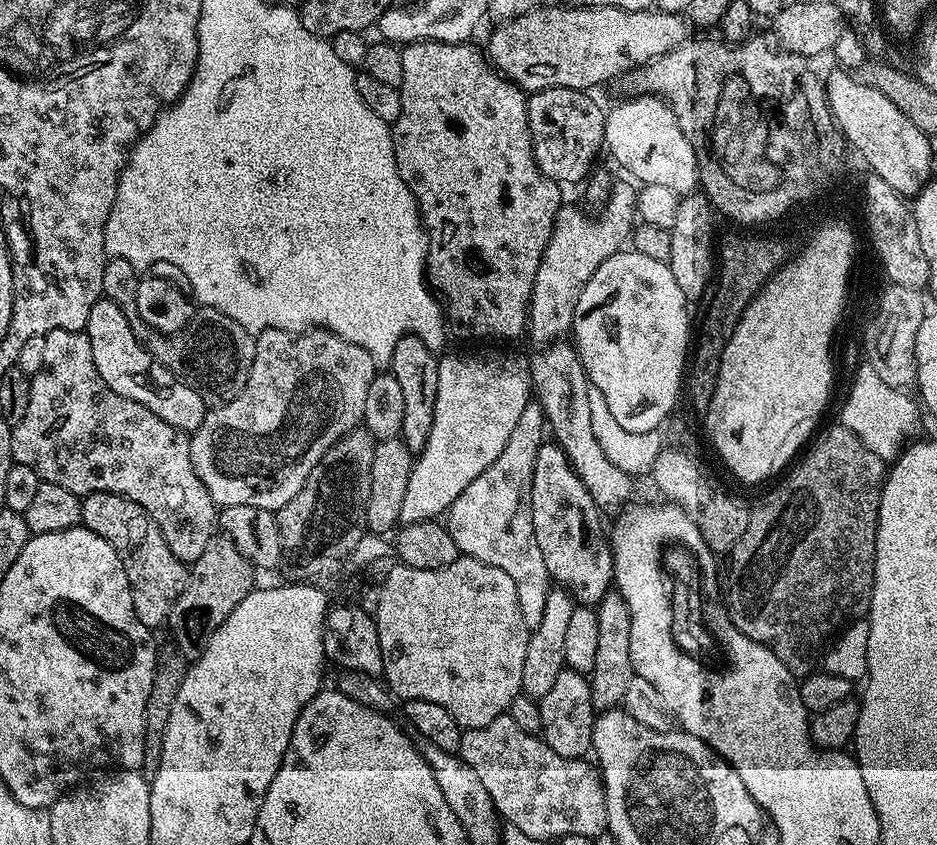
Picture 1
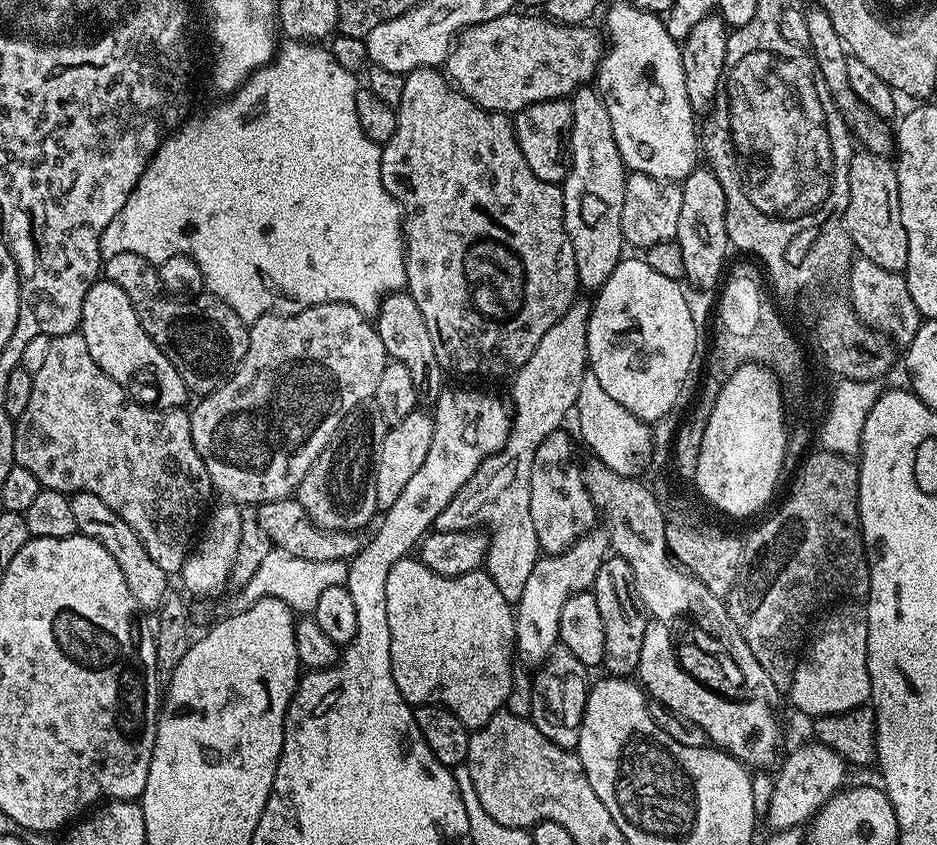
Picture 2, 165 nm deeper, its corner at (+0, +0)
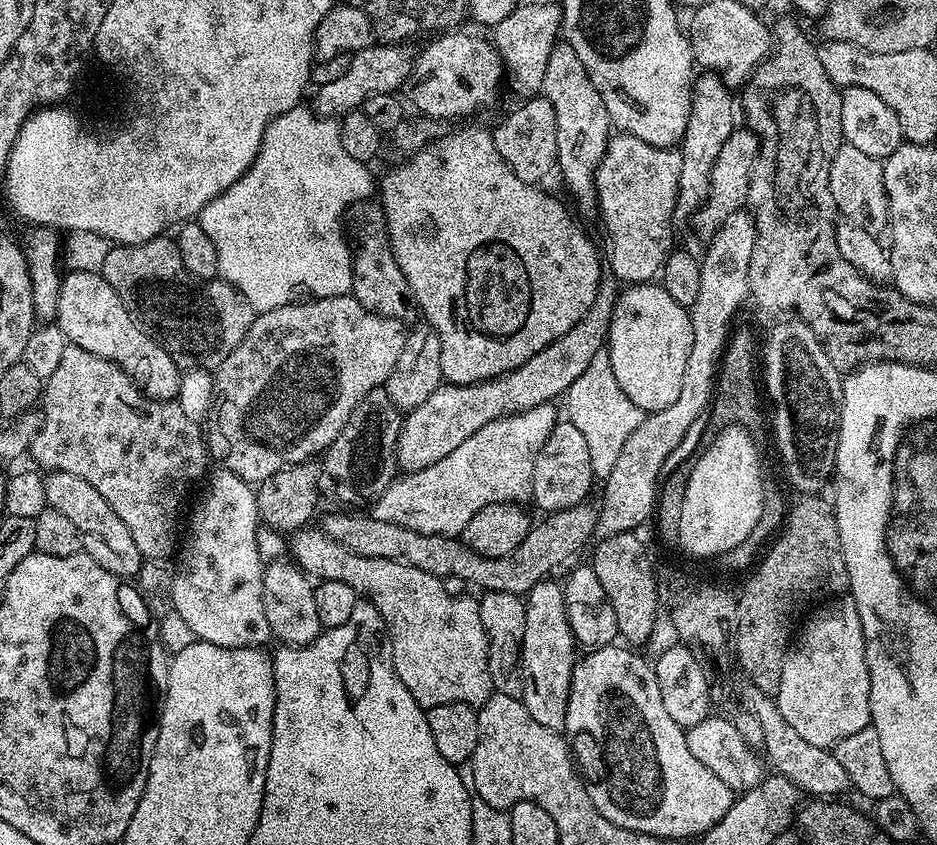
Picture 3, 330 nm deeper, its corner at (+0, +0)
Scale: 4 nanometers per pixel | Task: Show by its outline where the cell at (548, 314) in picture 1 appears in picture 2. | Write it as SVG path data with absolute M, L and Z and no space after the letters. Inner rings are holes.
M577 302L557 324L542 334L542 342L534 346L534 354L530 354L526 366L511 377L512 429L506 442L493 456L484 457L466 486L462 486L462 490L458 490L458 494L454 494L454 498L438 514L434 525L437 532L467 532L481 526L486 529L489 535L486 571L509 602L519 600L530 579L530 570L534 570L542 555L538 534L534 534L534 518L530 518L530 470L534 466L538 446L542 446L549 434L557 431L563 425L560 423L567 416L569 419L575 409L578 390L582 390L582 378L589 371L589 311L587 303Z

